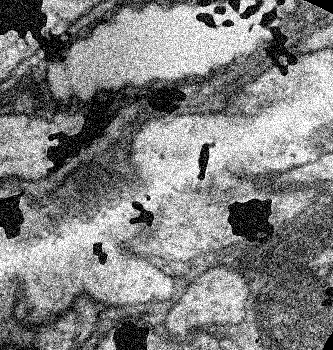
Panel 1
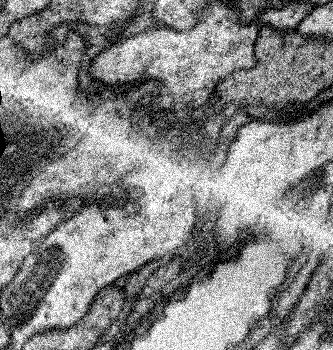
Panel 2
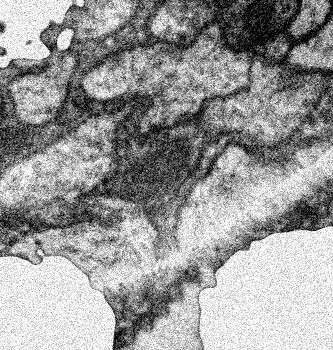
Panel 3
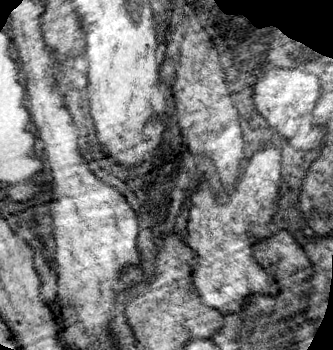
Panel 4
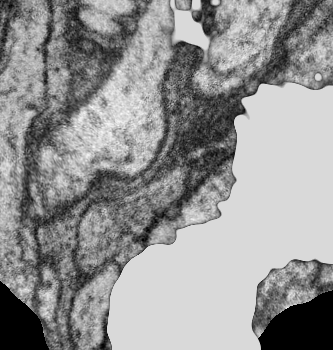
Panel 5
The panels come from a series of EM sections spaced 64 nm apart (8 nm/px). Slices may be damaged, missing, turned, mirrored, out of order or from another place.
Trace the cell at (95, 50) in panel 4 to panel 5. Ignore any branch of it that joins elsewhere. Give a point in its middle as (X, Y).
(252, 9)

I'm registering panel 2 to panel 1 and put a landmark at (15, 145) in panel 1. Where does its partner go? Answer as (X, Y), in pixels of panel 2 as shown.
(293, 139)

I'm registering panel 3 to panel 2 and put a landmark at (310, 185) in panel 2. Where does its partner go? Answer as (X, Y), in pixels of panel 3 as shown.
(313, 201)

